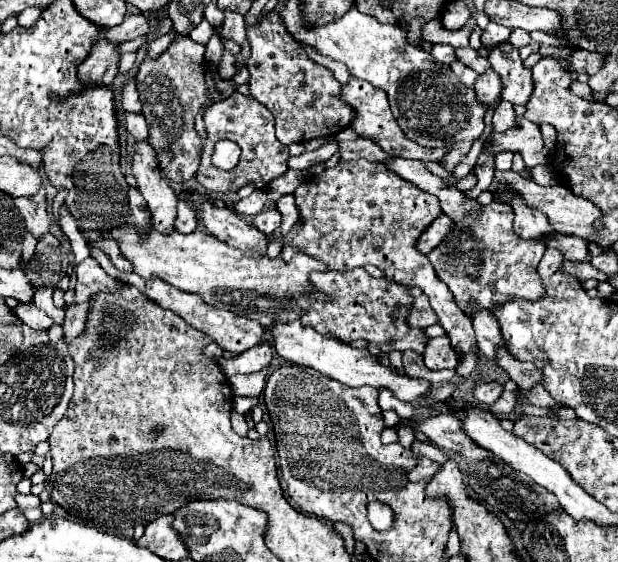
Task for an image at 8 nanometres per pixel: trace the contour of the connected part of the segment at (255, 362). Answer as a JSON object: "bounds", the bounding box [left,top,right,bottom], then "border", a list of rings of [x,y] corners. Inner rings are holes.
{"bounds":[219,341,273,377],"border":[[[265,341],[263,345],[251,347],[249,351],[241,353],[241,355],[237,355],[233,359],[221,359],[219,367],[227,377],[231,377],[231,375],[237,375],[237,373],[261,371],[261,369],[271,365],[271,359],[273,359],[273,349]]]}

